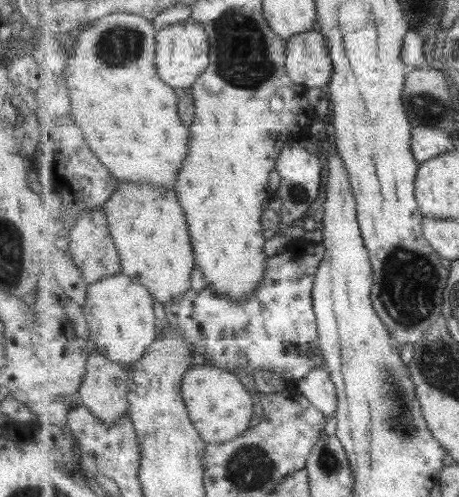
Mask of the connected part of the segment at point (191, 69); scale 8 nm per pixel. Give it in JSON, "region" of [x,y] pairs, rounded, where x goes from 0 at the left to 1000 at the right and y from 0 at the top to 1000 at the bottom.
{"region":[[[416,34],[342,66],[340,127],[346,151],[383,183],[418,177],[460,127],[460,89],[447,56]]]}

